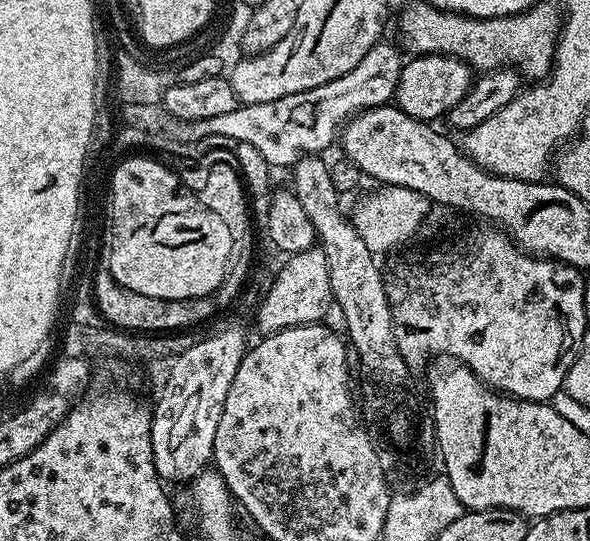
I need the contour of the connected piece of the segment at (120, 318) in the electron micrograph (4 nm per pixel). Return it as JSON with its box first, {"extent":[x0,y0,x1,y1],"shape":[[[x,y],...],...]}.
{"extent":[94,267,216,334],"shape":[[[99,267],[94,276],[94,304],[107,325],[135,334],[165,334],[197,329],[197,324],[210,320],[216,313],[216,304],[210,296],[200,298],[151,298],[148,294],[136,294],[128,286],[120,286],[112,278],[109,267]]]}

